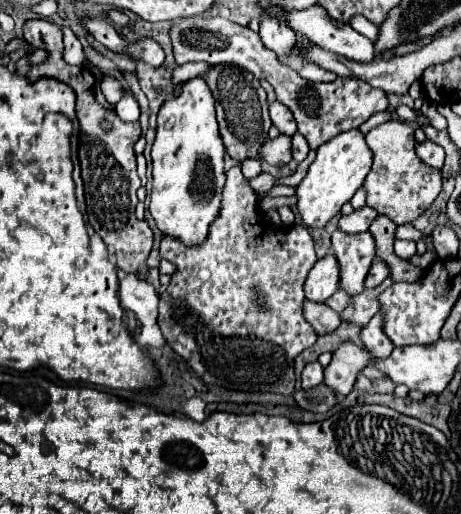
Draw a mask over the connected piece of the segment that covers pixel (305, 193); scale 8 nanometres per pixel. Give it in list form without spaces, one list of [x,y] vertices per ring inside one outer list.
[[[358,129],[344,131],[336,135],[332,141],[320,145],[314,163],[310,165],[306,177],[296,187],[298,197],[298,213],[302,223],[310,229],[326,227],[326,223],[342,209],[346,201],[352,199],[356,189],[364,183],[372,165],[372,151],[368,149],[364,135]]]

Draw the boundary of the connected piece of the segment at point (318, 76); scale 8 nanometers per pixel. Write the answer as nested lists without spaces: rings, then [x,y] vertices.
[[[306,63],[302,67],[302,71],[300,71],[300,77],[308,79],[308,81],[334,81],[336,79],[336,73],[330,73],[330,71],[322,69],[316,63]]]

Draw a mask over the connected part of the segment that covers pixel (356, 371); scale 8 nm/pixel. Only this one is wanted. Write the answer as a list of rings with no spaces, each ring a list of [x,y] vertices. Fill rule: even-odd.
[[[352,341],[340,343],[334,351],[330,365],[324,369],[324,383],[338,395],[348,395],[356,383],[356,377],[372,365],[368,349],[356,347]]]

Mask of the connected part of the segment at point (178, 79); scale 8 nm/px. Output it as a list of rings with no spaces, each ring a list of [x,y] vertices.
[[[189,62],[184,65],[177,65],[173,70],[172,82],[175,85],[181,84],[188,79],[196,76],[202,76],[211,68],[205,62]]]

